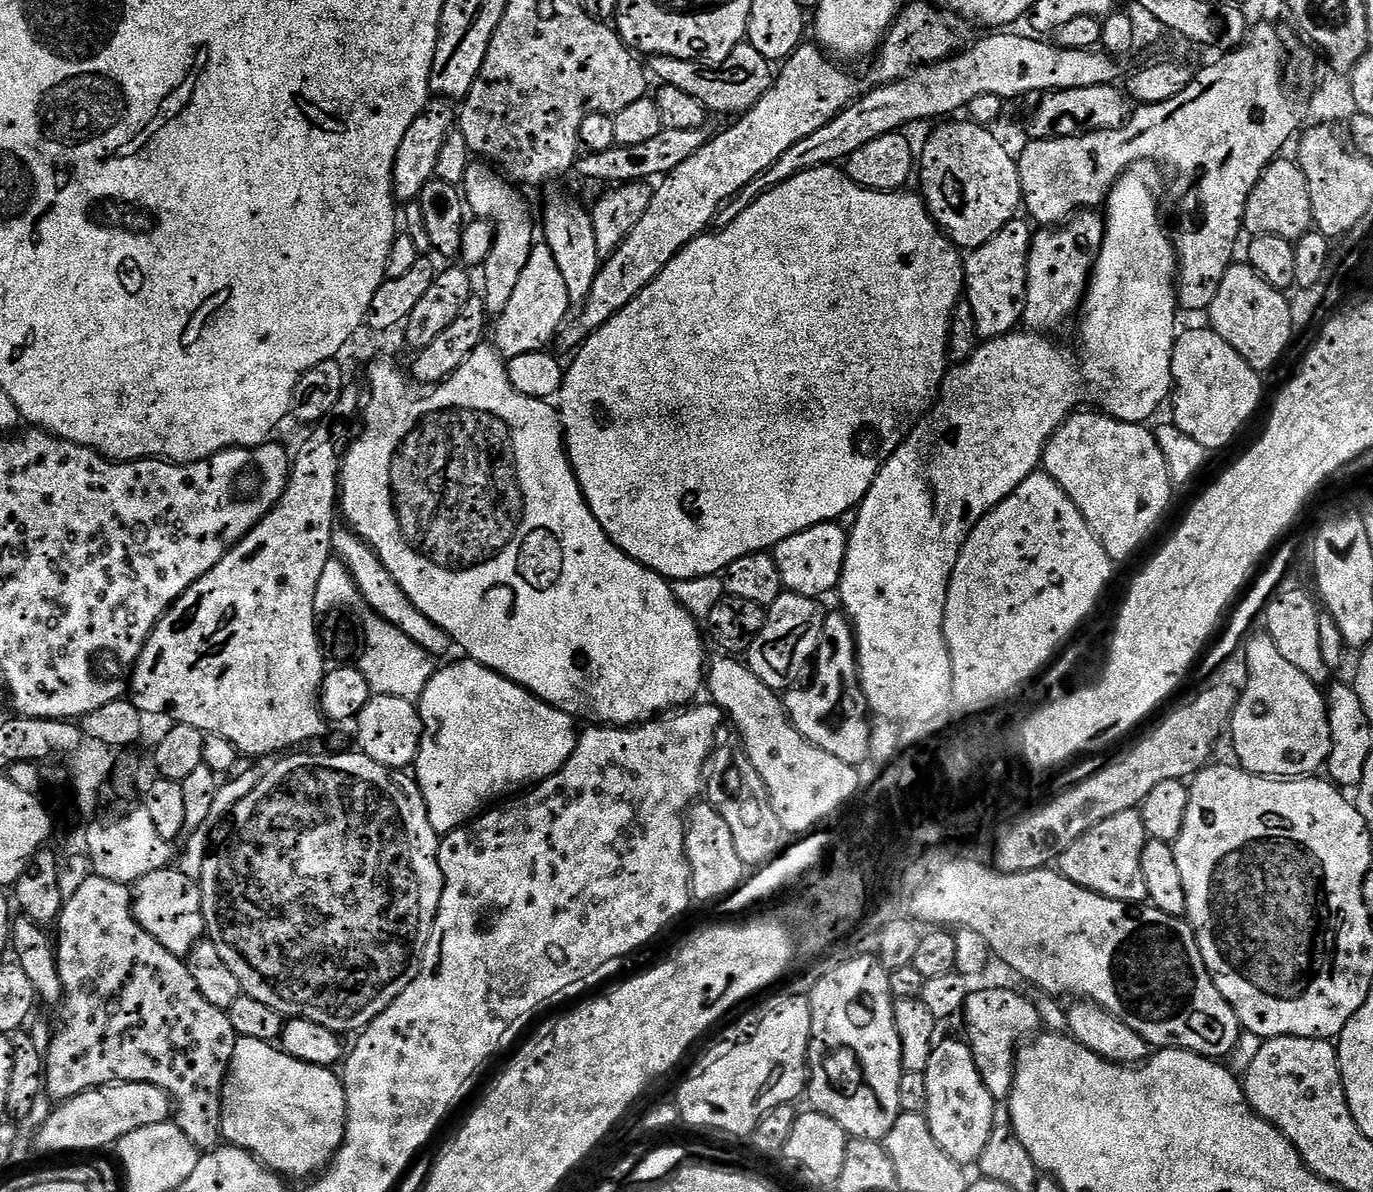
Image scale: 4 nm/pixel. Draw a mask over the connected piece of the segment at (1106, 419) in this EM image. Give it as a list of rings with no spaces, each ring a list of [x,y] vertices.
[[[1077,410],[1068,417],[1068,421],[1048,439],[1042,468],[1055,478],[1062,490],[1066,490],[1114,562],[1128,560],[1135,554],[1136,547],[1155,530],[1156,523],[1163,518],[1174,491],[1172,475],[1168,473],[1168,463],[1158,446],[1155,431],[1144,424],[1115,420],[1113,416],[1105,416],[1099,410]]]

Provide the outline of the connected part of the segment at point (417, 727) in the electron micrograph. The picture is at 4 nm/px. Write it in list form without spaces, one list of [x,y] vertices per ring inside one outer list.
[[[373,695],[370,702],[356,715],[356,740],[359,751],[374,762],[393,770],[408,770],[415,765],[416,755],[422,742],[424,727],[420,709],[413,701],[393,696]]]

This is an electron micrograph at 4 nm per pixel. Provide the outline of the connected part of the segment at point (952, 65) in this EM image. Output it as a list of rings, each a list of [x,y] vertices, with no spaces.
[[[996,30],[991,34],[984,34],[984,37],[973,48],[968,48],[965,52],[963,50],[957,51],[946,60],[939,60],[936,64],[925,64],[924,67],[913,70],[909,76],[903,76],[900,80],[891,80],[888,84],[873,87],[871,89],[873,92],[868,92],[865,96],[863,93],[859,98],[853,100],[847,108],[841,110],[833,120],[826,122],[826,126],[822,126],[822,130],[810,134],[810,138],[802,138],[802,142],[794,142],[794,146],[790,146],[790,150],[786,150],[786,154],[782,154],[782,158],[778,158],[778,162],[774,162],[774,166],[770,166],[770,170],[758,174],[758,178],[754,178],[754,182],[750,182],[750,186],[742,186],[738,195],[720,209],[716,215],[715,223],[720,228],[730,226],[730,222],[734,222],[734,218],[738,218],[738,214],[742,214],[742,210],[746,210],[746,206],[753,204],[763,192],[769,192],[774,185],[786,182],[806,170],[839,165],[841,162],[847,161],[848,156],[854,154],[854,150],[862,150],[862,146],[866,146],[866,142],[874,142],[874,138],[882,138],[891,132],[900,132],[903,129],[903,124],[912,124],[915,120],[934,120],[938,116],[948,118],[951,117],[948,116],[951,112],[963,113],[968,104],[974,102],[974,98],[979,98],[981,94],[998,94],[998,98],[1002,98],[1005,102],[1012,102],[1019,96],[1030,95],[1031,92],[1043,94],[1058,90],[1085,88],[1086,86],[1116,84],[1119,81],[1120,68],[1116,65],[1119,63],[1103,50],[1091,48],[1070,50],[1058,46],[1054,42],[1048,41],[1047,44],[1044,41],[1047,39],[1044,38],[1033,38],[1031,35],[1028,35],[1029,37],[1015,36],[1012,32],[1015,31]]]

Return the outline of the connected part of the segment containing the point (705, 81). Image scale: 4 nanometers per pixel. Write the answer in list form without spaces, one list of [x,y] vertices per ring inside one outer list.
[[[747,42],[734,46],[734,50],[730,50],[730,58],[726,58],[721,64],[711,65],[699,60],[653,56],[647,61],[646,68],[655,79],[656,76],[660,79],[661,85],[675,86],[682,90],[682,94],[690,94],[690,98],[701,100],[709,113],[749,112],[764,97],[774,79],[773,65]]]

